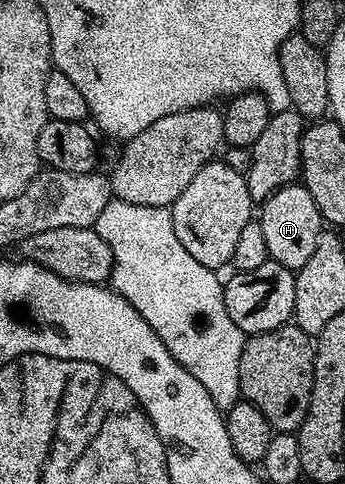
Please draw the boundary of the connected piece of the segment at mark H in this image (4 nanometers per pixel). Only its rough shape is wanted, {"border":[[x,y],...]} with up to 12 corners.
{"border":[[302,184],[264,199],[258,221],[269,259],[293,272],[322,233]]}

